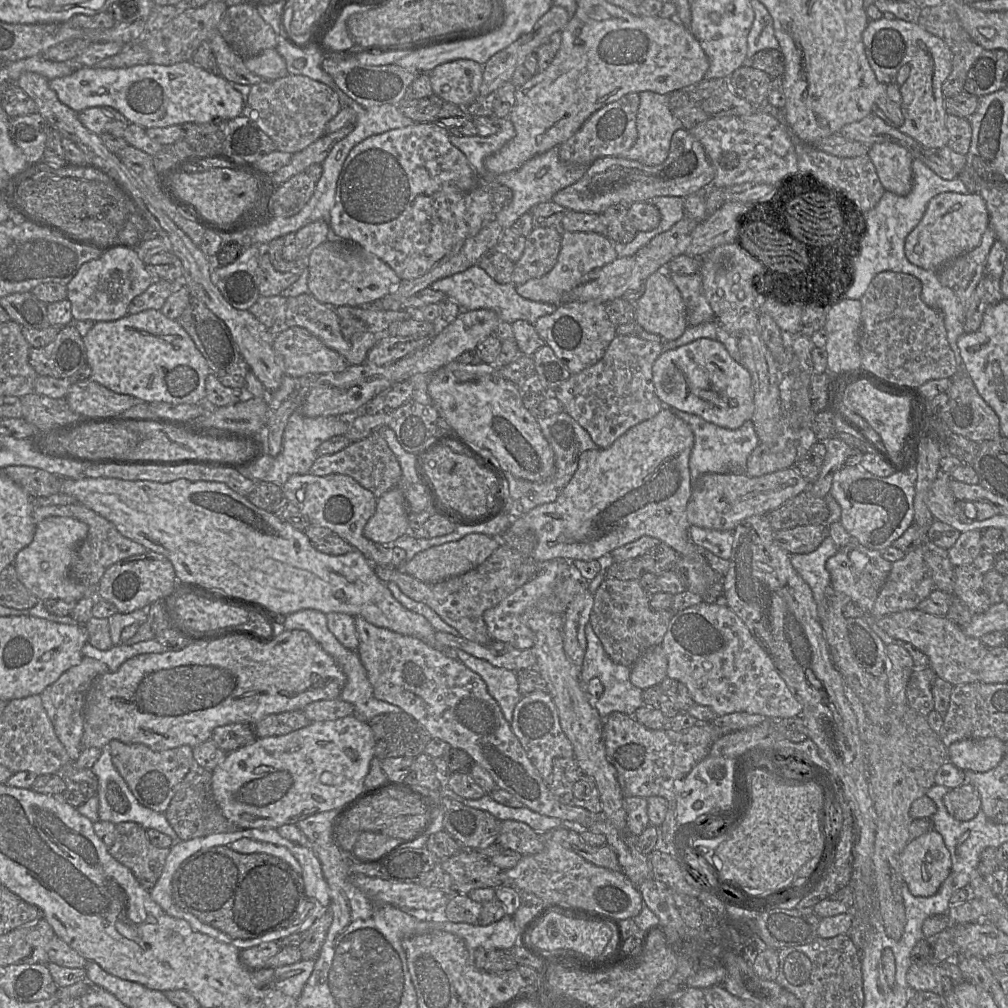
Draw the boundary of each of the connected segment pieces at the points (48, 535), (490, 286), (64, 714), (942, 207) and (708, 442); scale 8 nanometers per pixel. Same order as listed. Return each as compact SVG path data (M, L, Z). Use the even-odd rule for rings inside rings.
M48 517L36 525L32 542L20 550L14 566L21 583L39 601L60 599L78 602L96 596L96 588L87 587L71 577L70 567L80 544L88 534L88 526L71 517Z
M477 264L462 272L439 279L429 287L435 291L443 292L447 298L456 302L461 310L492 310L498 315L501 321L507 323L524 320L534 325L537 319L552 314L559 306L543 302L534 302L523 298L517 293L516 286L513 283L497 283Z
M83 657L80 664L64 672L41 694L42 704L51 720L55 733L65 747L71 761L78 759L82 752L81 740L84 733L85 698L94 680L109 672L108 666L94 658Z
M940 193L932 198L918 225L905 240L905 255L914 265L938 271L943 262L975 249L989 226L985 200L978 193Z
M669 408L691 428L694 434L694 446L689 459L692 488L694 481L705 473L745 473L748 457L760 444L751 420L746 421L740 428L731 430L717 426L695 414L689 414L676 408Z

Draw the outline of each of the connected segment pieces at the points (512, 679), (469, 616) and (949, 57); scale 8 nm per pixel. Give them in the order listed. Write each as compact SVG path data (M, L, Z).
M456 649L456 653L459 661L483 679L489 694L497 701L505 719L510 723L514 708L522 697L516 672L497 667L461 649Z
M500 543L491 556L477 567L436 583L422 582L391 565L374 565L374 569L381 581L396 583L405 595L429 606L464 638L477 643L488 643L492 639L483 619L484 612L533 579L537 575L537 563L532 556L523 555Z
M882 18L880 20L870 20L867 27L865 28L862 34L862 40L866 52L866 56L868 62L875 73L876 79L880 83L884 84L893 84L896 85L901 94L901 110L904 117L904 123L901 126L895 124L880 108L877 104L874 104L872 107L872 113L880 117L885 123L895 129L898 129L900 132L912 137L915 139L923 148L929 150L939 150L948 145L950 135L946 126L946 117L948 115L946 108L945 108L945 97L942 93L942 85L945 80L948 78L952 71L952 61L953 61L953 54L948 47L948 45L939 37L927 32L923 29L918 23L907 22L898 18L893 19L885 19Z

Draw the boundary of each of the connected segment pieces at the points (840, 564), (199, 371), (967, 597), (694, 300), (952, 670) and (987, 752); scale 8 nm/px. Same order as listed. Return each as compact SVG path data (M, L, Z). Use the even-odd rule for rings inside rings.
M853 538L826 562L832 590L850 597L854 603L870 616L879 591L884 585L891 568L892 563L885 560L880 551L870 550Z
M148 309L115 321L95 322L83 342L86 363L91 368L90 379L115 393L133 396L144 403L197 404L205 401L205 380L211 374L209 365L178 321L167 318L160 310Z
M973 564L961 565L954 570L954 595L973 614L985 612L992 605L984 589L983 576Z
M699 273L692 275L670 274L672 282L681 293L686 306L689 326L696 326L705 322L714 322L714 312L705 297L702 278Z
M910 609L883 616L875 622L895 641L909 643L925 653L930 659L930 667L936 676L953 686L979 680L981 660L988 648L980 639L967 636L961 626L947 617Z
M997 737L964 739L948 748L948 760L962 771L986 772L1006 755L1005 743Z

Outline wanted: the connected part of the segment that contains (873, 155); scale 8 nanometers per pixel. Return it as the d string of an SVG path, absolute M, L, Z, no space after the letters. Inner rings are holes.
M875 143L868 156L886 191L905 196L912 189L912 154L904 147L891 143Z

